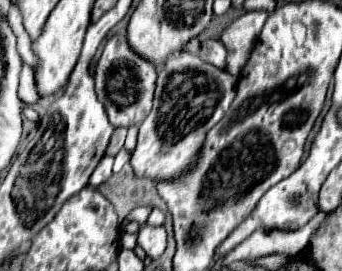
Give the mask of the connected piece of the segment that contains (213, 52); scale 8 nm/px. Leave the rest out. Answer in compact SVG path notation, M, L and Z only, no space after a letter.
M204 40L202 48L200 48L200 58L216 68L224 68L226 62L226 48L220 40Z

